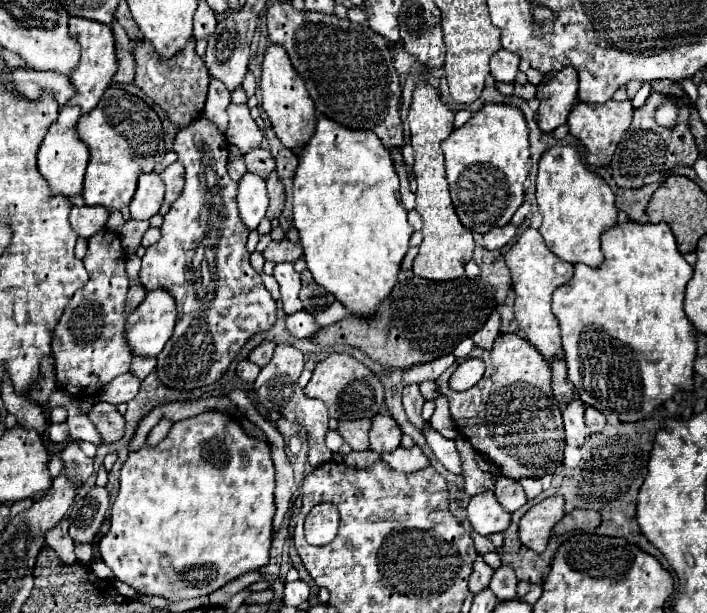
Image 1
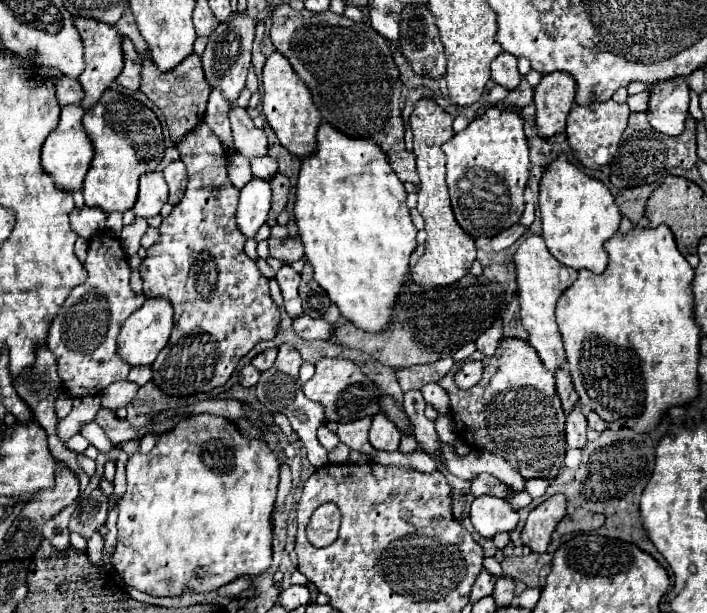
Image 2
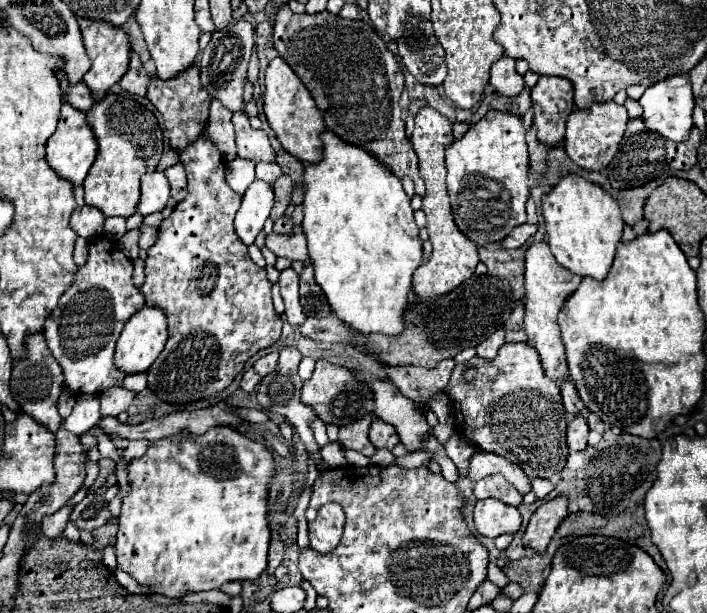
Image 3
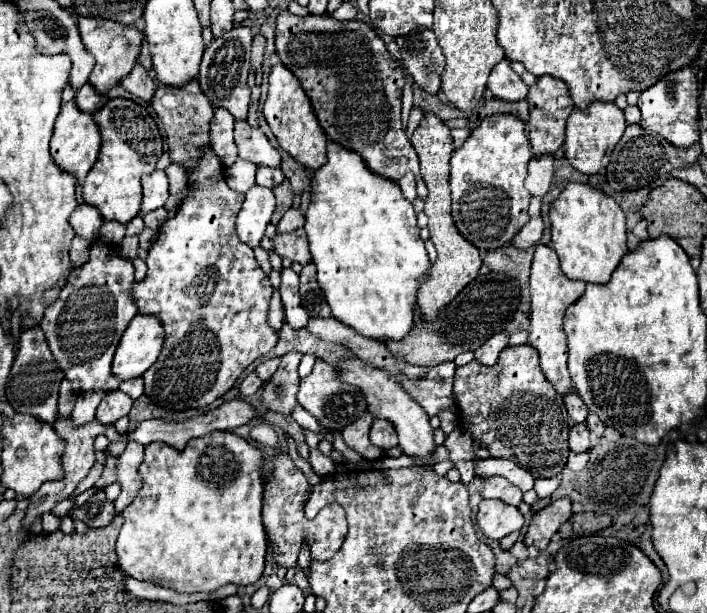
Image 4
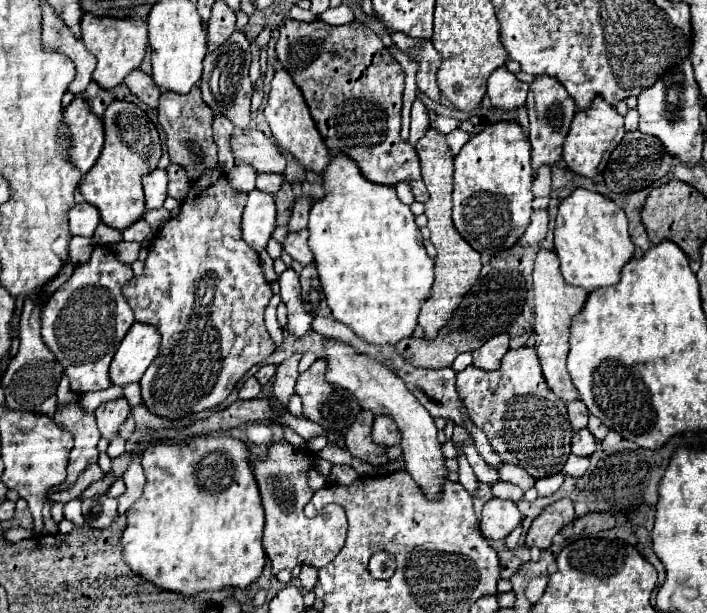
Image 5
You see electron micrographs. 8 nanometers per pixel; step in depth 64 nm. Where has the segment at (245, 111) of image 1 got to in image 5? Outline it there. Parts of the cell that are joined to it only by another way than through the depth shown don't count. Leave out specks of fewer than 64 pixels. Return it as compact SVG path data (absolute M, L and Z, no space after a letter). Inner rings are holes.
M234 128L232 150L238 162L252 164L258 172L284 172L286 160L282 152L264 136L264 132L254 128Z

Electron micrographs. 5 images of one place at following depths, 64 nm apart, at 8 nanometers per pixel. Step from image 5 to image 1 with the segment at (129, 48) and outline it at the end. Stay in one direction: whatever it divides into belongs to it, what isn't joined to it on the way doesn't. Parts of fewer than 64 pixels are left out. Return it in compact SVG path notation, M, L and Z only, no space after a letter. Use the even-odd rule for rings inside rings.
M70 18L68 30L70 30L70 36L76 38L78 44L82 46L80 64L68 76L70 82L72 82L72 86L74 86L74 90L76 90L76 94L68 100L68 104L80 106L82 108L82 114L86 114L86 112L90 112L98 104L100 96L110 86L112 76L114 76L114 72L118 68L116 50L114 50L114 36L112 36L110 26L100 24L100 22L94 22L94 20L86 20L86 18Z

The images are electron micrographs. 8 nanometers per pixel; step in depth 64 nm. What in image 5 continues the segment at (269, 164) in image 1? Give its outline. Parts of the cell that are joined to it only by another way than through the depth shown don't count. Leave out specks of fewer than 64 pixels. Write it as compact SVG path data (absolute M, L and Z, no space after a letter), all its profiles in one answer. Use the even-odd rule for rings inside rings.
M258 174L258 178L256 178L256 188L274 194L274 192L280 188L282 182L284 182L284 176L282 176L282 174Z

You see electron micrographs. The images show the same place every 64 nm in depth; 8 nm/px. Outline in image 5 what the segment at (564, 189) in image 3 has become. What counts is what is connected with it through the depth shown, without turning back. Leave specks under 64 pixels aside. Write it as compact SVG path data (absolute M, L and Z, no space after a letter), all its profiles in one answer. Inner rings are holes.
M576 188L558 206L554 250L560 258L560 270L568 284L582 286L588 292L600 286L616 284L622 266L634 254L634 244L628 234L628 220L624 210L602 194L590 192L586 188Z

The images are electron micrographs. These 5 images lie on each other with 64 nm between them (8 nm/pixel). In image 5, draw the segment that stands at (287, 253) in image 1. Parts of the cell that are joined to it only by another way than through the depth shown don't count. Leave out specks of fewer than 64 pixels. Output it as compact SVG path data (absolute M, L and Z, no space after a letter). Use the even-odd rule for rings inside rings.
M306 230L290 232L282 242L282 250L288 252L292 256L292 260L298 260L302 266L308 266L314 262L314 256L308 248L308 232Z

